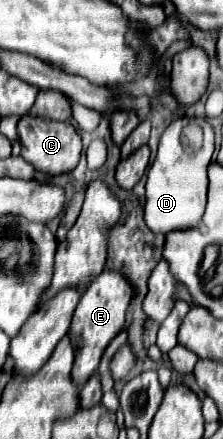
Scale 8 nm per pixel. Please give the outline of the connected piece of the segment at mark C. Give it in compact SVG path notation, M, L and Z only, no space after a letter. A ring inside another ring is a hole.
M26 115L18 123L18 135L20 135L20 143L22 143L22 159L32 163L32 167L40 173L64 175L64 173L70 173L80 161L82 139L68 121L64 121L64 123L40 121L40 119L32 119L30 115ZM28 123L32 123L32 125L28 125Z

